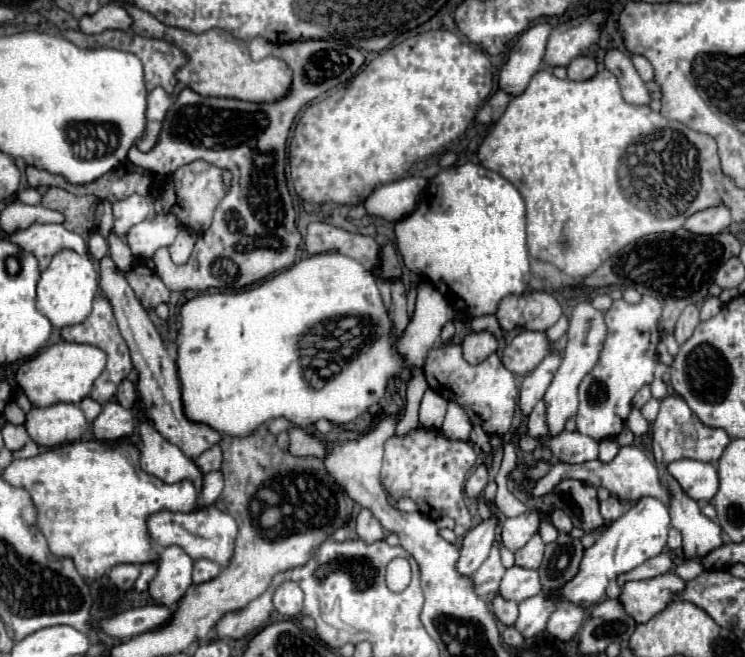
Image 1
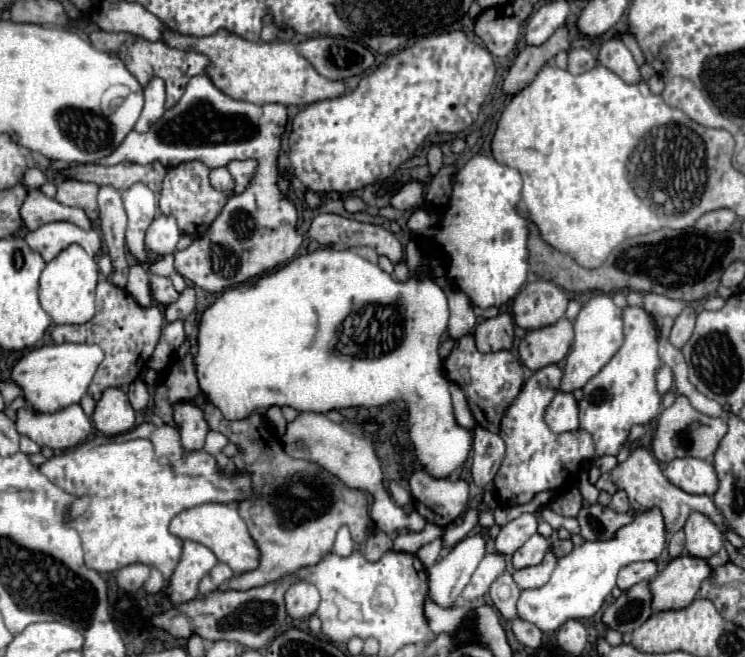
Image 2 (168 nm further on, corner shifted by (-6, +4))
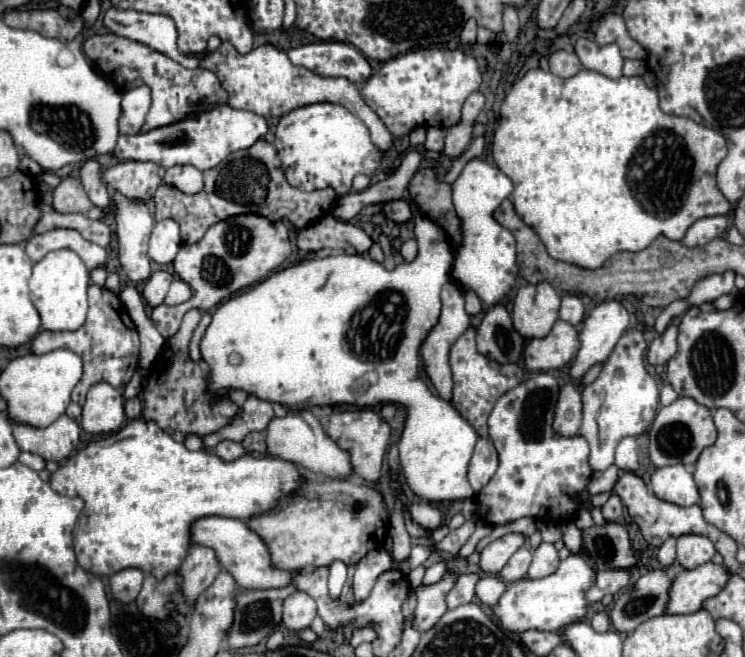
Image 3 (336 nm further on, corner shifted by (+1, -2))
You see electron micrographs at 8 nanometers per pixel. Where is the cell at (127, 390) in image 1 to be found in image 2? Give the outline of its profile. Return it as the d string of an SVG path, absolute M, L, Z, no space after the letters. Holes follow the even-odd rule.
M136 378L128 386L128 400L130 400L130 404L132 404L134 410L144 410L146 408L146 404L150 400L150 392L148 392L146 384L140 378Z

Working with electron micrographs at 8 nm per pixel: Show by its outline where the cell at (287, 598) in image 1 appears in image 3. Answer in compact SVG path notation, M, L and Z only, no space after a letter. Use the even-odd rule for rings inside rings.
M295 592L283 602L283 626L289 630L305 630L315 616L317 606L305 592Z

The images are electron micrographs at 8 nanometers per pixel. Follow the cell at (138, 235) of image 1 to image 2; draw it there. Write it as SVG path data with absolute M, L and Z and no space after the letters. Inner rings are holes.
M158 216L146 232L146 246L150 252L164 256L164 254L172 254L176 250L178 238L180 238L180 230L178 230L176 218Z

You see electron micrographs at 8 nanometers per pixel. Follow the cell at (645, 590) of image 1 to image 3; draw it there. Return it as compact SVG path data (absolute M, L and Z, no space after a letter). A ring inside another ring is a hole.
M713 562L701 564L693 570L679 570L669 588L669 602L665 614L691 614L697 612L705 598L719 594L727 582L727 570Z

